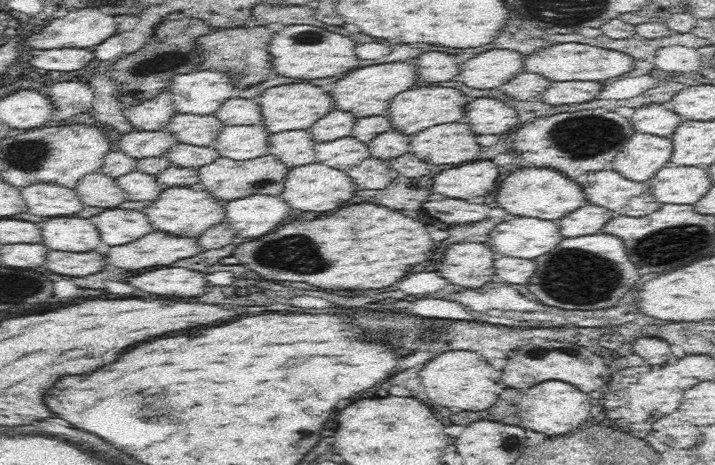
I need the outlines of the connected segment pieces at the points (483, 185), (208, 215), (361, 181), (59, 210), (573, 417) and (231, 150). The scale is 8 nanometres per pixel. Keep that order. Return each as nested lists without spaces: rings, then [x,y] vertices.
[[[492,159],[455,165],[442,170],[432,178],[431,193],[462,200],[486,196],[495,190],[499,172],[500,167]]]
[[[197,186],[163,188],[160,196],[144,209],[154,231],[178,234],[186,238],[199,238],[211,226],[225,220],[224,203],[216,200],[207,190]]]
[[[372,156],[365,158],[356,166],[351,166],[347,173],[353,180],[356,191],[386,188],[386,185],[398,176],[389,165],[389,161]]]
[[[34,183],[21,195],[28,212],[36,216],[71,217],[85,207],[75,189],[54,183]]]
[[[548,380],[527,390],[528,392],[518,402],[522,418],[520,425],[525,429],[542,432],[548,437],[564,436],[575,428],[585,426],[589,416],[598,408],[598,404],[588,397],[588,393],[567,382]]]
[[[263,122],[252,126],[224,125],[212,146],[220,157],[250,160],[267,154],[270,134]]]

